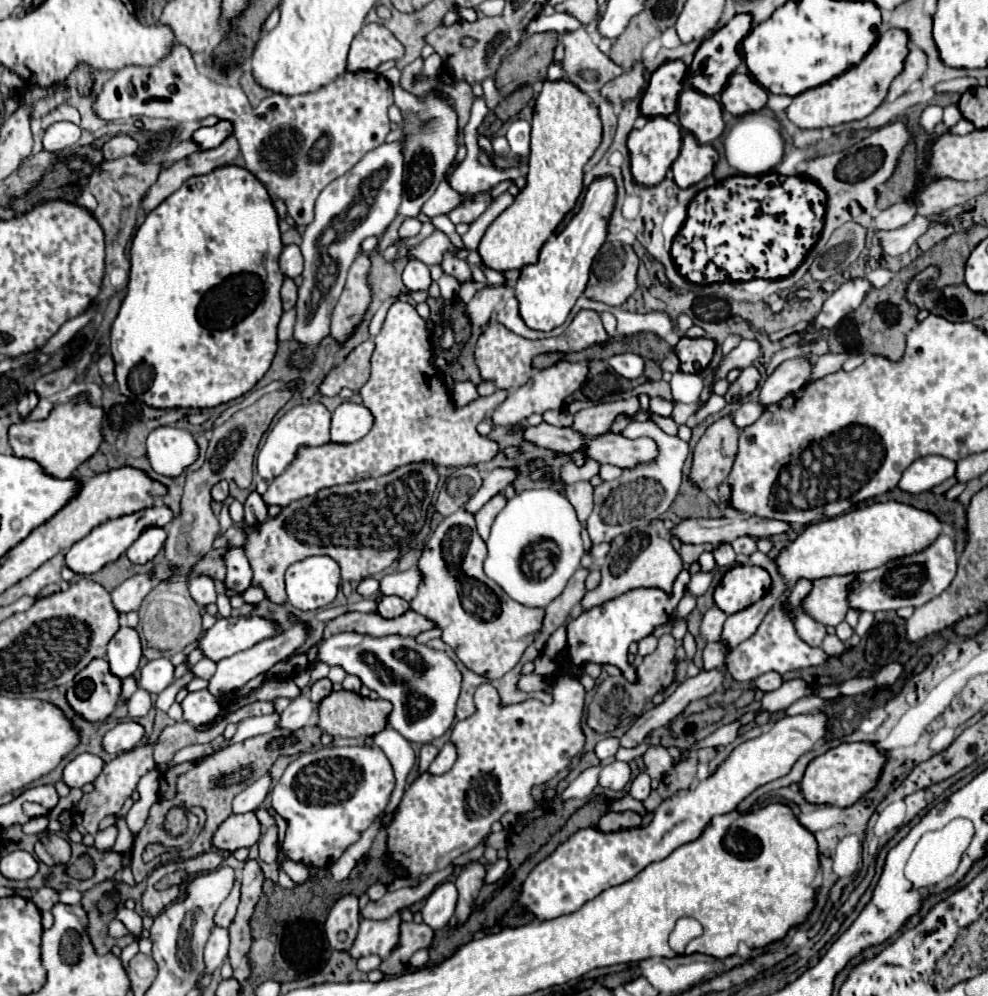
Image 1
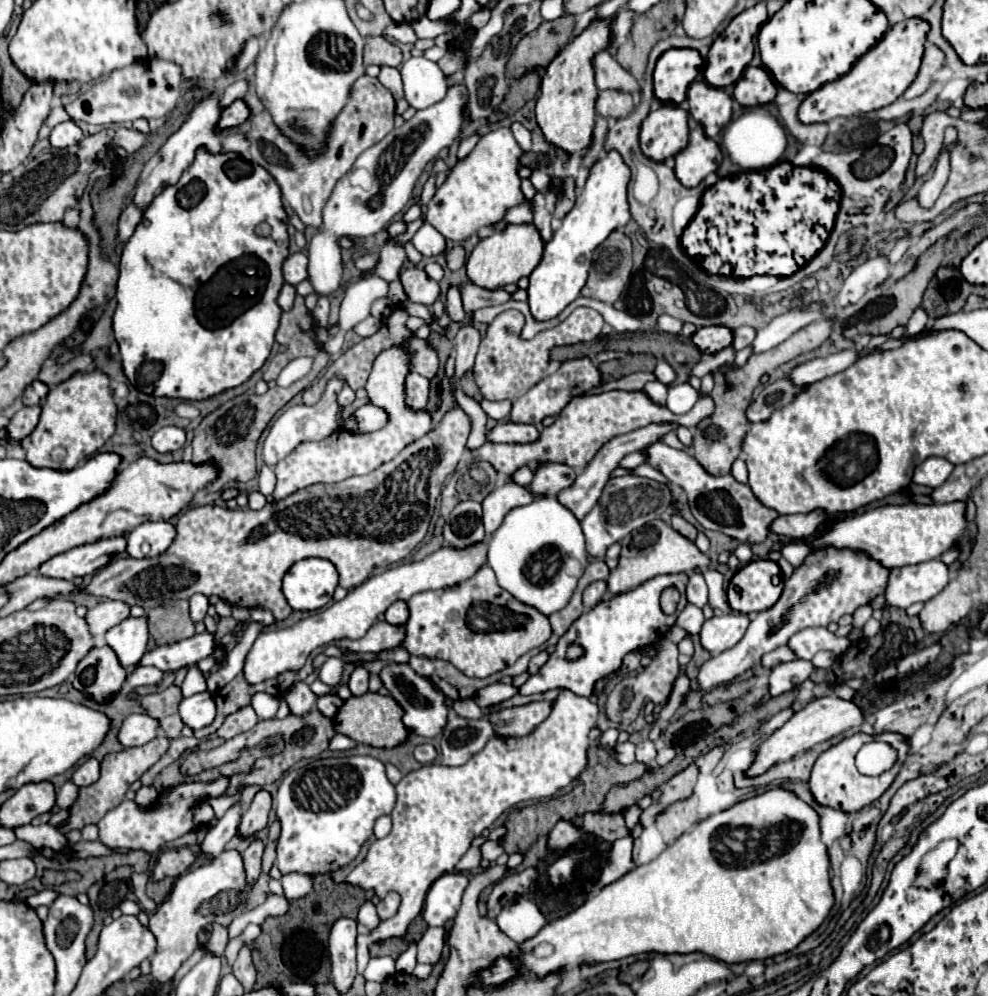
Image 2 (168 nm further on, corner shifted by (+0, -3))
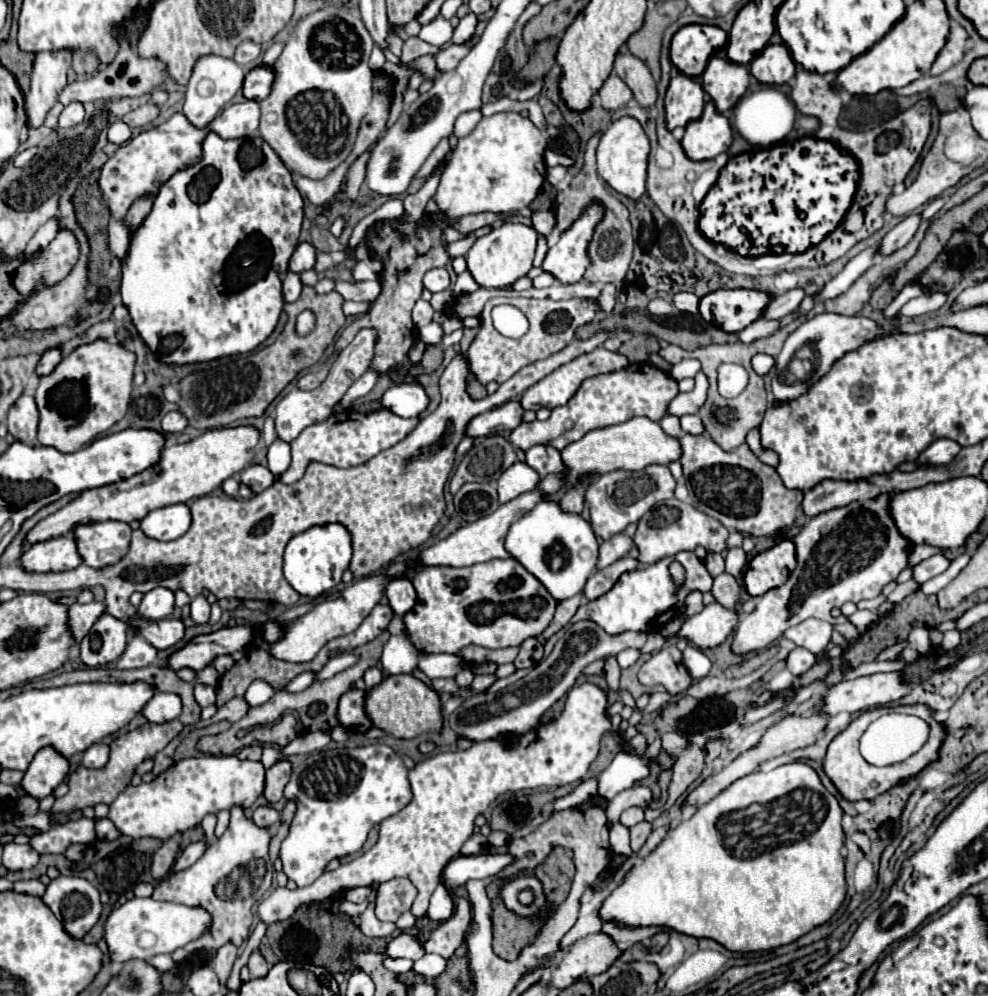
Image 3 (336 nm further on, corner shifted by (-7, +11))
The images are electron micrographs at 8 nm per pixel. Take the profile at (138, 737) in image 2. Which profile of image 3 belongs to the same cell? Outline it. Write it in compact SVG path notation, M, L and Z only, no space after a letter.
M154 693L152 699L144 705L142 715L148 723L166 723L180 715L182 701L174 693Z

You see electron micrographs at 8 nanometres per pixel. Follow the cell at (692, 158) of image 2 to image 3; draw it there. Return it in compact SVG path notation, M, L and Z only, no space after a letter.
M706 103L702 117L686 125L682 149L692 161L706 161L728 151L730 143L732 129L728 119L716 111L714 103Z

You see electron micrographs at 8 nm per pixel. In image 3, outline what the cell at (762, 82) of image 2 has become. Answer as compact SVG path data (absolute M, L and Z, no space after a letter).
M768 45L750 65L750 73L766 85L784 85L794 71L792 55L784 45Z

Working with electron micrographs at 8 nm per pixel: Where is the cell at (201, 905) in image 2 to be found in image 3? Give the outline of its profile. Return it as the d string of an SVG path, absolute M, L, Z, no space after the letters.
M236 805L234 809L230 809L230 825L224 831L224 835L216 843L212 843L192 867L172 873L156 885L152 899L202 907L212 917L210 929L202 937L198 937L198 941L192 941L172 953L174 963L184 961L194 951L218 949L228 941L240 945L250 935L254 923L252 905L262 899L264 891L272 883L274 867L268 859L268 843L270 843L268 829L256 827L252 819L244 817L244 809Z

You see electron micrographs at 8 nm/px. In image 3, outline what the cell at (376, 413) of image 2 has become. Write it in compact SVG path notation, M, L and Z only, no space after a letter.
M396 383L382 395L382 407L400 417L418 417L430 399L420 383Z

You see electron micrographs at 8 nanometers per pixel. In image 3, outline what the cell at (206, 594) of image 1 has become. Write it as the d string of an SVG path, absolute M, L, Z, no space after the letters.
M198 595L196 599L192 599L192 603L190 603L190 617L196 623L206 623L208 621L208 617L210 617L210 603L206 601L204 595Z

